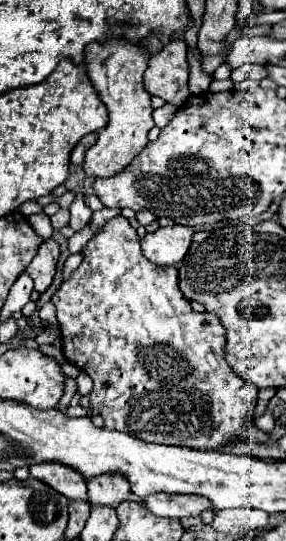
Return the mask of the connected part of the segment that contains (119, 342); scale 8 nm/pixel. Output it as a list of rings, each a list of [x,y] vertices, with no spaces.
[[[116,216],[116,218],[108,220],[108,224],[86,244],[86,248],[82,252],[84,252],[82,264],[58,288],[58,292],[52,296],[52,304],[56,306],[56,316],[60,322],[60,334],[62,334],[62,342],[64,342],[62,352],[68,362],[72,362],[76,368],[80,366],[82,372],[86,372],[92,378],[94,388],[90,394],[90,408],[96,410],[104,418],[104,426],[110,430],[128,432],[130,436],[136,436],[146,442],[188,446],[188,448],[198,448],[198,450],[218,450],[218,448],[238,442],[238,440],[244,440],[248,444],[268,444],[270,434],[262,432],[254,422],[258,390],[254,388],[254,384],[246,384],[246,380],[242,380],[242,376],[238,376],[226,364],[226,358],[224,358],[226,330],[216,316],[212,316],[208,312],[198,314],[192,310],[190,302],[184,298],[184,294],[178,288],[178,268],[176,266],[158,266],[158,264],[152,264],[150,260],[146,260],[140,250],[140,240],[136,236],[136,230],[130,226],[130,222],[124,216]]]

